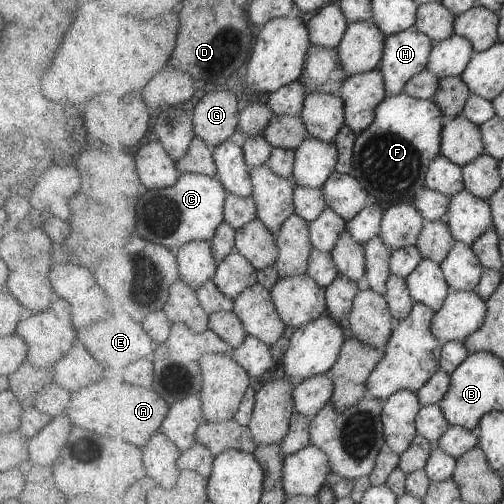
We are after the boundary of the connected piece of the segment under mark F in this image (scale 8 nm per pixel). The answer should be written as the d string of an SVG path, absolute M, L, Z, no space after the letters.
M463 76L443 77L432 99L417 100L404 92L387 95L376 108L376 119L365 132L358 134L354 147L355 170L351 174L369 193L367 206L377 203L385 212L390 206L415 201L417 190L425 188L427 173L433 160L442 155L443 115L456 118L462 114L472 95Z

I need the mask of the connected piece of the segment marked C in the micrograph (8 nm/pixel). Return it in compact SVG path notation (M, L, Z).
M181 173L179 182L173 188L145 189L145 192L136 198L137 230L139 230L137 234L173 250L178 250L189 242L211 242L217 234L217 229L225 222L225 201L228 199L228 193L228 189L218 177L199 173Z

